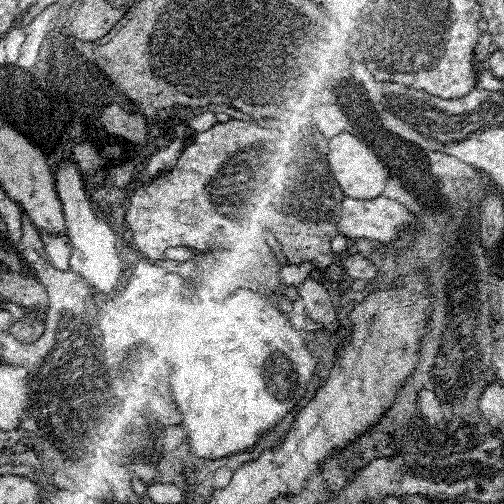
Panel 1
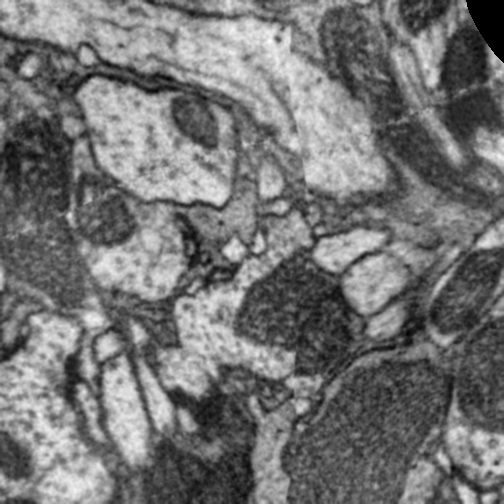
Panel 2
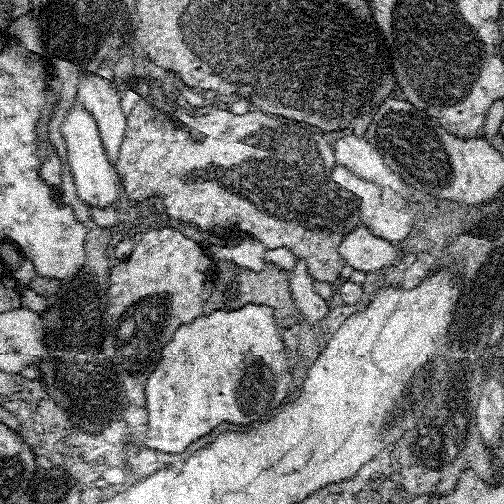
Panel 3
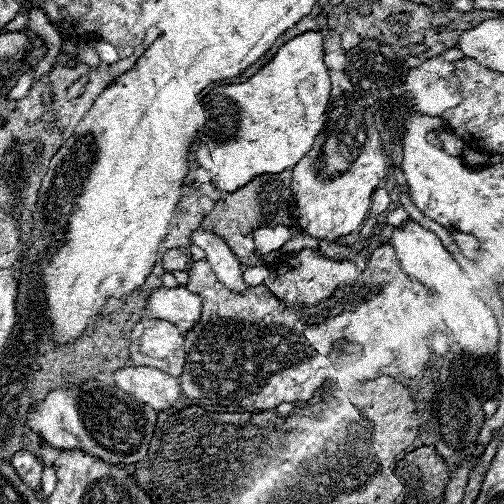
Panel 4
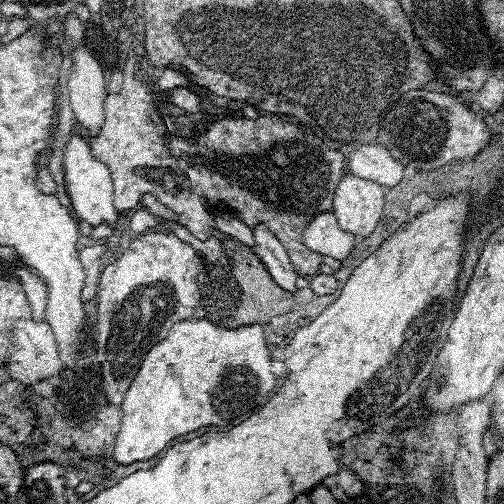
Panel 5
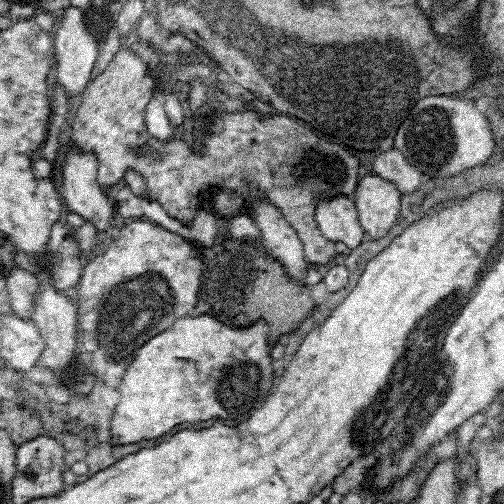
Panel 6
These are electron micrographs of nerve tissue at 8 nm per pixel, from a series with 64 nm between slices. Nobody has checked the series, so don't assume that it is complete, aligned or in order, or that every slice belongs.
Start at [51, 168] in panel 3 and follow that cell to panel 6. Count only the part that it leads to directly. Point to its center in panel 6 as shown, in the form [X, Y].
[41, 170]

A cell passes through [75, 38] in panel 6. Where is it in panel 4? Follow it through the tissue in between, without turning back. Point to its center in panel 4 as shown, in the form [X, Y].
[471, 323]

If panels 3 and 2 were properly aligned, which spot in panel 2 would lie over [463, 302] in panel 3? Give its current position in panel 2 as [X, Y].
[422, 174]

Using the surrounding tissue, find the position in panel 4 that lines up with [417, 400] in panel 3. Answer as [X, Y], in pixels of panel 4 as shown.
[55, 193]

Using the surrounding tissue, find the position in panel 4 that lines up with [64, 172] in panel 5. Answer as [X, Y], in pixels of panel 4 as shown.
[450, 259]

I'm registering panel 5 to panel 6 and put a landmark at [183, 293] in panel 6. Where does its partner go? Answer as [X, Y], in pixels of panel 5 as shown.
[188, 298]

